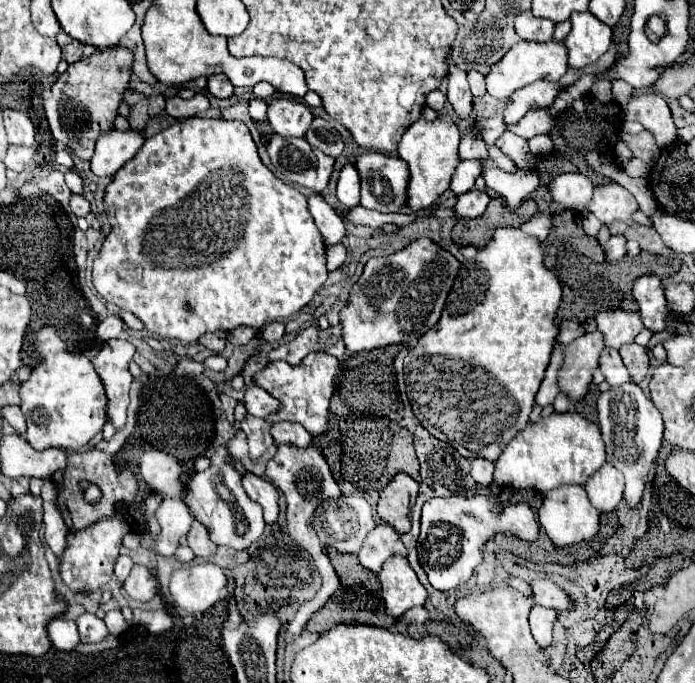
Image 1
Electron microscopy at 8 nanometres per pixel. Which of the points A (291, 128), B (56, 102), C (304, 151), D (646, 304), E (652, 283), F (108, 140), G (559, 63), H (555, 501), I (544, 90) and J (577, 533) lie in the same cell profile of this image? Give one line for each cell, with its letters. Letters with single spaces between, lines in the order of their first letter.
A
B
C
D E
F
G
H J
I

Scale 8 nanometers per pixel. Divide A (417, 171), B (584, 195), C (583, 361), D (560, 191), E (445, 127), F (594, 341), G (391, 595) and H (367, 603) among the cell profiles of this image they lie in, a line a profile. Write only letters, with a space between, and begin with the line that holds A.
A E
B D
C F
G
H

